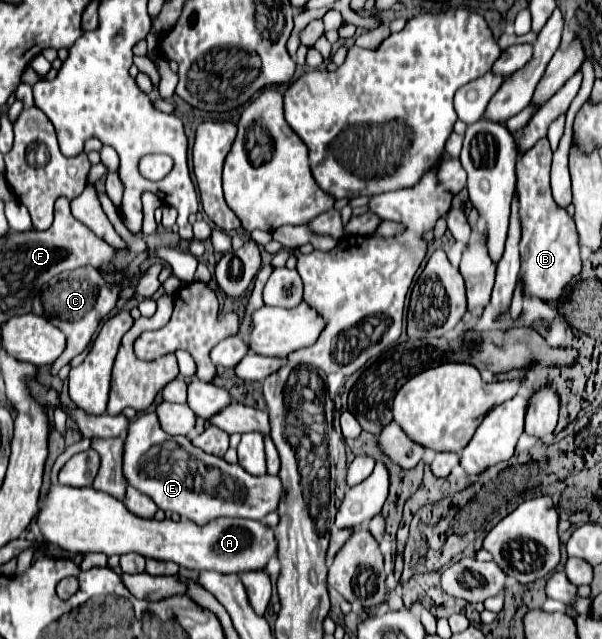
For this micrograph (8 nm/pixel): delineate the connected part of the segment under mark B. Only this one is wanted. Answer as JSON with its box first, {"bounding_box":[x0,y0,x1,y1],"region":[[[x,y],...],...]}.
{"bounding_box":[517,138,581,300],"region":[[[541,138],[517,162],[517,196],[521,208],[521,278],[525,292],[541,300],[559,300],[567,286],[581,274],[579,242],[573,218],[555,204],[549,186],[551,148],[549,140]]]}

